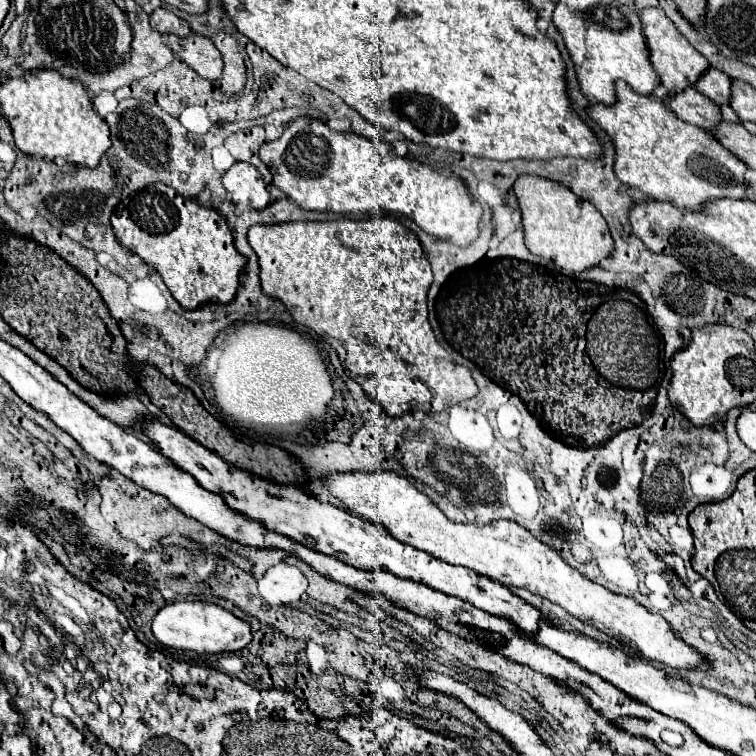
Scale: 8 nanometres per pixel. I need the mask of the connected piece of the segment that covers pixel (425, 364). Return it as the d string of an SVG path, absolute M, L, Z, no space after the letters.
M372 216L372 218L366 218L366 220L350 220L350 218L340 218L340 220L330 220L330 222L284 222L284 224L256 224L250 228L248 232L248 240L250 240L250 246L254 248L254 252L258 254L258 260L260 260L260 284L262 284L262 290L280 300L288 312L292 314L292 318L302 324L302 326L308 326L312 328L316 334L320 336L328 336L328 338L334 338L338 342L344 344L346 352L348 352L348 358L342 362L344 368L348 368L350 376L360 376L360 378L366 378L366 380L356 380L374 400L378 400L386 412L390 416L400 416L404 412L412 412L414 408L426 412L426 414L432 414L432 412L442 412L442 410L448 410L450 406L462 402L462 400L468 400L476 394L476 382L472 378L472 372L466 368L466 366L460 366L460 364L454 364L450 360L450 356L446 356L446 350L440 348L440 344L436 342L434 338L434 332L430 328L430 322L426 318L426 292L432 284L432 268L430 268L430 262L424 258L424 252L422 252L422 246L420 246L420 240L418 236L408 230L402 222L394 220L394 218L388 218L388 216Z

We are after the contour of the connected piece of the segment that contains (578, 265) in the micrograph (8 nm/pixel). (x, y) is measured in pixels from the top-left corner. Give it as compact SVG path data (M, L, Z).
M522 174L514 182L514 194L522 210L524 242L532 254L544 256L564 270L582 272L598 266L614 250L614 242L602 214L586 200L580 200L568 186L540 178L536 174Z

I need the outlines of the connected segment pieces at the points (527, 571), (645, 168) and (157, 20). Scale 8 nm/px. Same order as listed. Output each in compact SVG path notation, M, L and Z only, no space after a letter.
M392 470L374 472L330 472L320 478L320 484L342 504L372 522L388 528L388 532L418 550L432 554L454 566L464 566L506 586L526 588L532 594L548 598L568 610L572 616L590 622L606 636L620 640L630 650L640 652L650 662L660 662L668 668L698 668L704 658L686 642L674 636L672 628L660 614L648 612L630 596L620 596L604 586L588 580L576 568L568 566L552 546L534 538L526 528L512 520L494 520L488 524L458 524L448 520L436 504L416 490L404 476Z
M624 80L616 82L616 94L616 104L594 104L588 108L588 114L614 140L614 172L622 182L648 192L654 200L694 212L702 212L706 202L718 198L744 198L748 188L744 174L748 166L710 132L680 120L664 102L654 100L654 96L636 94Z
M156 8L150 14L150 26L154 30L158 30L160 34L178 34L178 36L188 36L190 34L188 22L178 18L176 14L172 14L166 8Z

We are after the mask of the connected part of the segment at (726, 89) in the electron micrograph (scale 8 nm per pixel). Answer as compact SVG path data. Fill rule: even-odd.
M710 68L696 82L696 90L704 92L716 104L728 104L728 100L730 100L730 86L732 86L732 78L728 74L724 74L722 70L716 70L716 68Z

